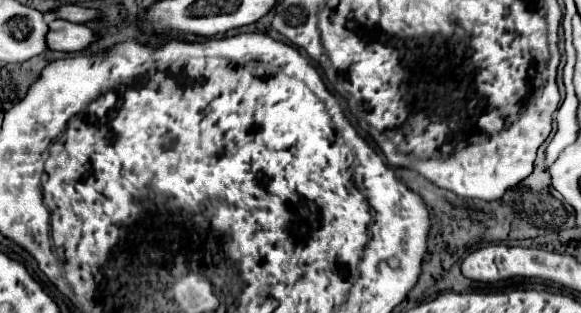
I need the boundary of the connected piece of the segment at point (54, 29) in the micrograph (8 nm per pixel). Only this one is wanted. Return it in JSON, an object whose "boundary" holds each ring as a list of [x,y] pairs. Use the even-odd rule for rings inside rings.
{"boundary":[[[53,21],[49,25],[49,35],[47,43],[49,49],[53,51],[63,51],[63,53],[77,53],[87,49],[99,39],[99,31],[91,29],[83,23],[71,23],[71,21]]]}

